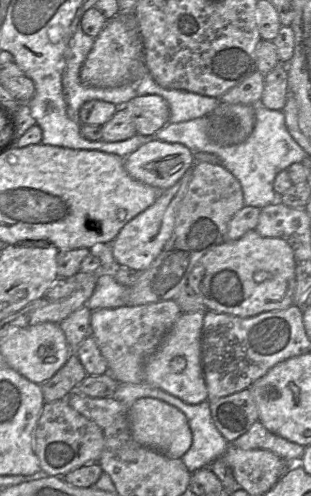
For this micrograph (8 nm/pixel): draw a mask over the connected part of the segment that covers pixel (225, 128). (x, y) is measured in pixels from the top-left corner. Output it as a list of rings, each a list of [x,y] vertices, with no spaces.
[[[220,103],[208,115],[207,134],[222,146],[244,142],[255,125],[254,105]]]

